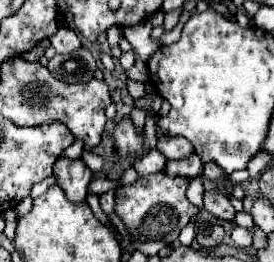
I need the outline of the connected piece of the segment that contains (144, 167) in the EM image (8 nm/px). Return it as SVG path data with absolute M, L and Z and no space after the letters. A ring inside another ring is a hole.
M153 149L146 156L135 163L139 177L148 176L165 168L167 158L158 150Z

